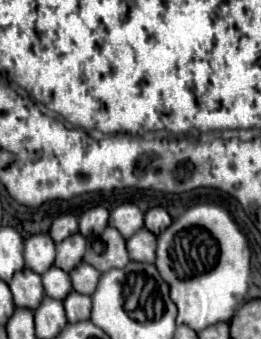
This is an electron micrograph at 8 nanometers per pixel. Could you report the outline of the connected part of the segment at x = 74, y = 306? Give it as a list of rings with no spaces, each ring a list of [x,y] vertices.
[[[70,292],[64,300],[64,308],[66,308],[66,316],[68,322],[80,322],[80,320],[88,320],[90,318],[90,296],[80,294],[80,292]]]

